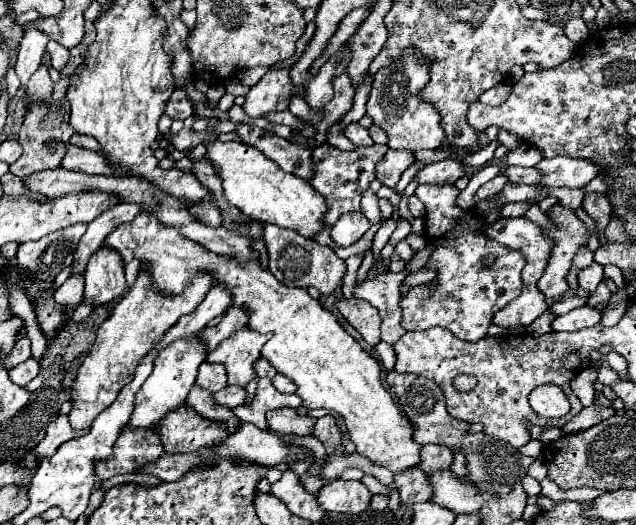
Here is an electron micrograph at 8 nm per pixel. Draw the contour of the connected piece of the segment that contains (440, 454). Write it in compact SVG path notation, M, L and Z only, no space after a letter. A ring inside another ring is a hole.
M422 445L420 457L422 461L418 467L422 467L422 471L434 471L434 467L450 467L452 463L452 451L446 445Z

